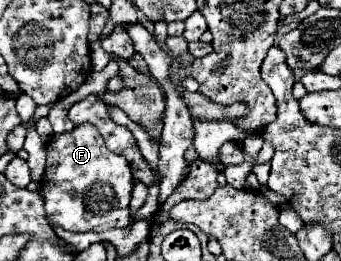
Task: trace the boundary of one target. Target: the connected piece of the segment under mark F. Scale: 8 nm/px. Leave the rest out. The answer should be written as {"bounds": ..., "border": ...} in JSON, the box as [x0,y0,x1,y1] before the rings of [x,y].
{"bounds":[42,123,134,231],"border":[[[82,123],[64,135],[54,135],[46,151],[48,159],[42,191],[50,225],[60,225],[66,231],[106,231],[130,223],[128,205],[134,187],[130,163],[108,151],[96,127]]]}

